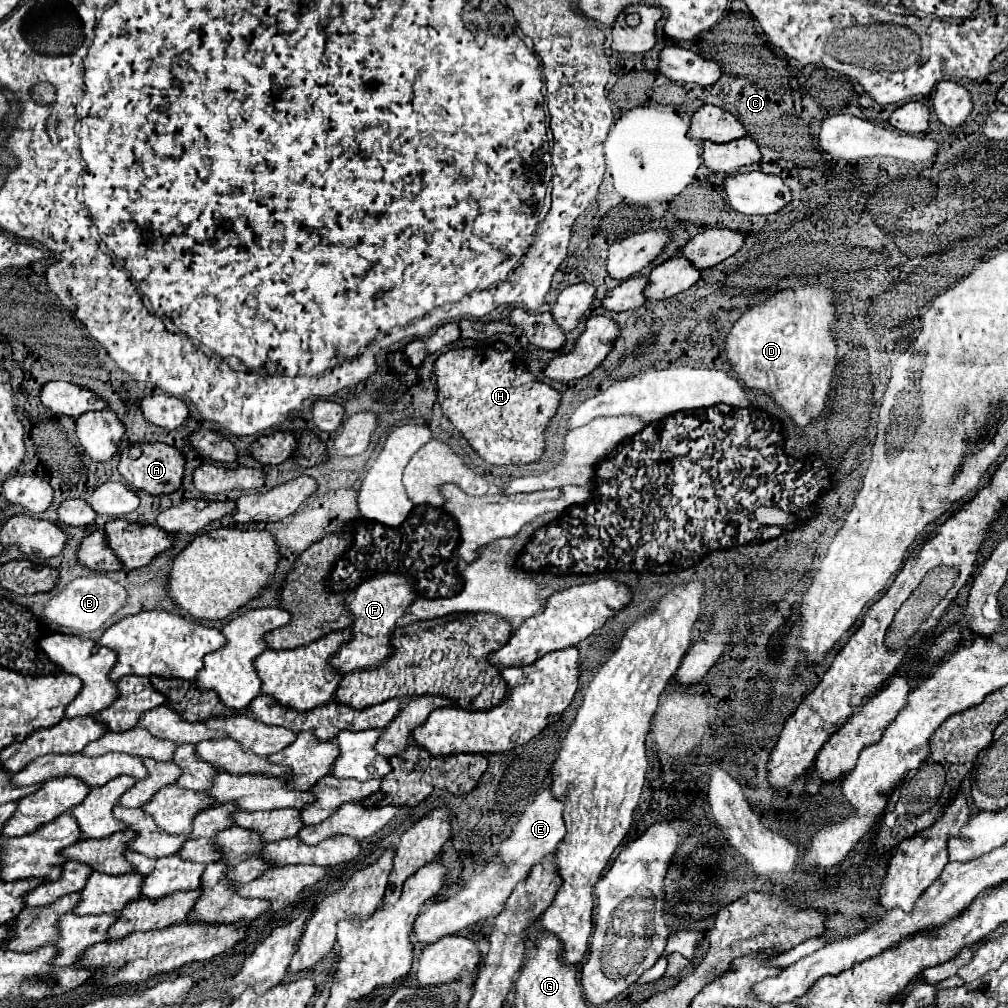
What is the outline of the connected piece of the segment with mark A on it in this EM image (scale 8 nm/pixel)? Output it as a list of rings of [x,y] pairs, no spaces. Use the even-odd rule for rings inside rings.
[[[130,443],[128,449],[124,449],[118,455],[118,473],[134,487],[152,495],[164,495],[174,493],[184,475],[184,455],[166,443]]]

